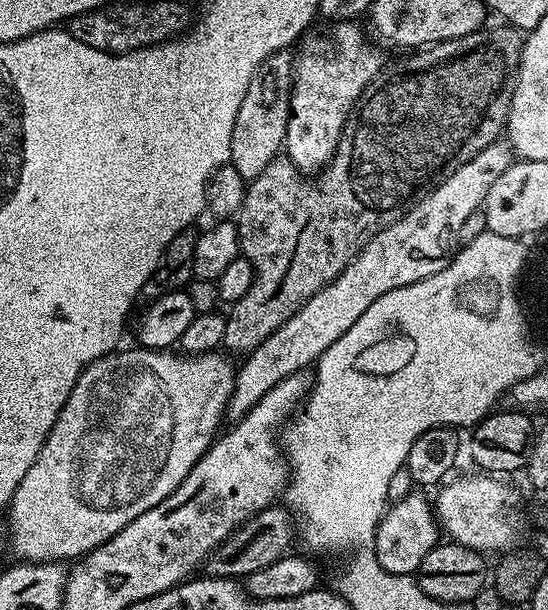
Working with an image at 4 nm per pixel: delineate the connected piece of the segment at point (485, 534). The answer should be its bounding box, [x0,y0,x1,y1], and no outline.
[435,476,525,555]

